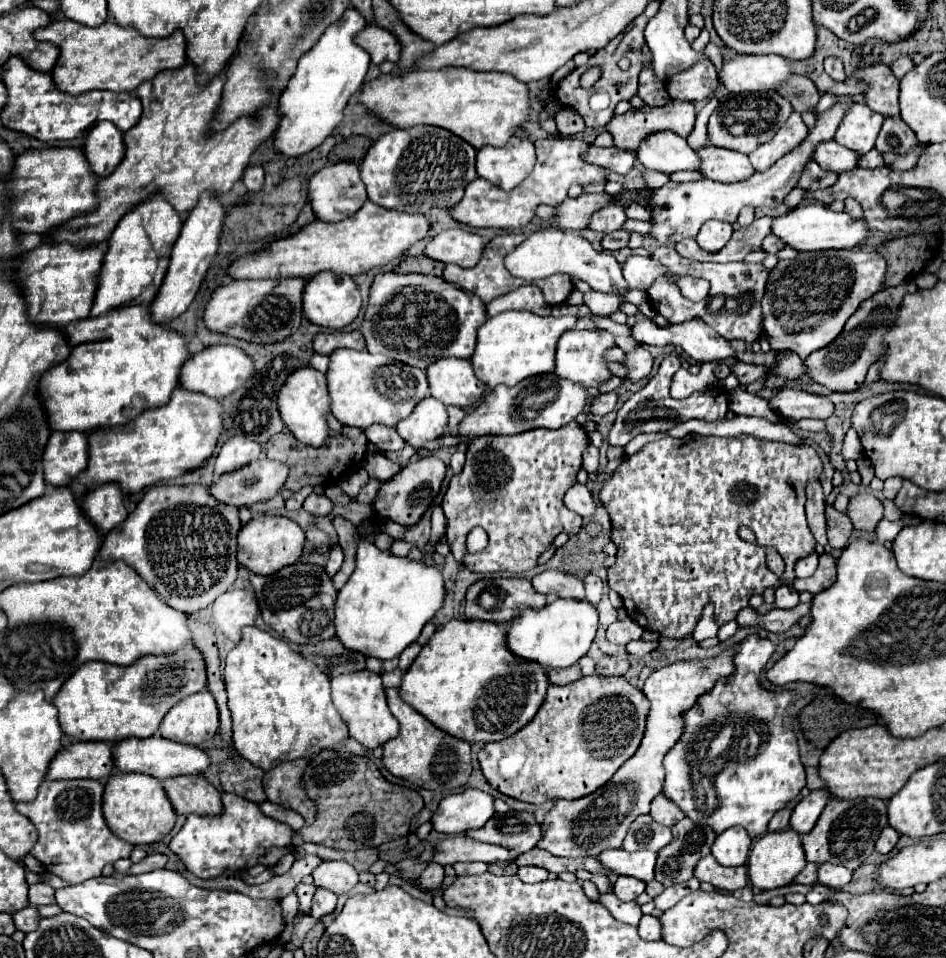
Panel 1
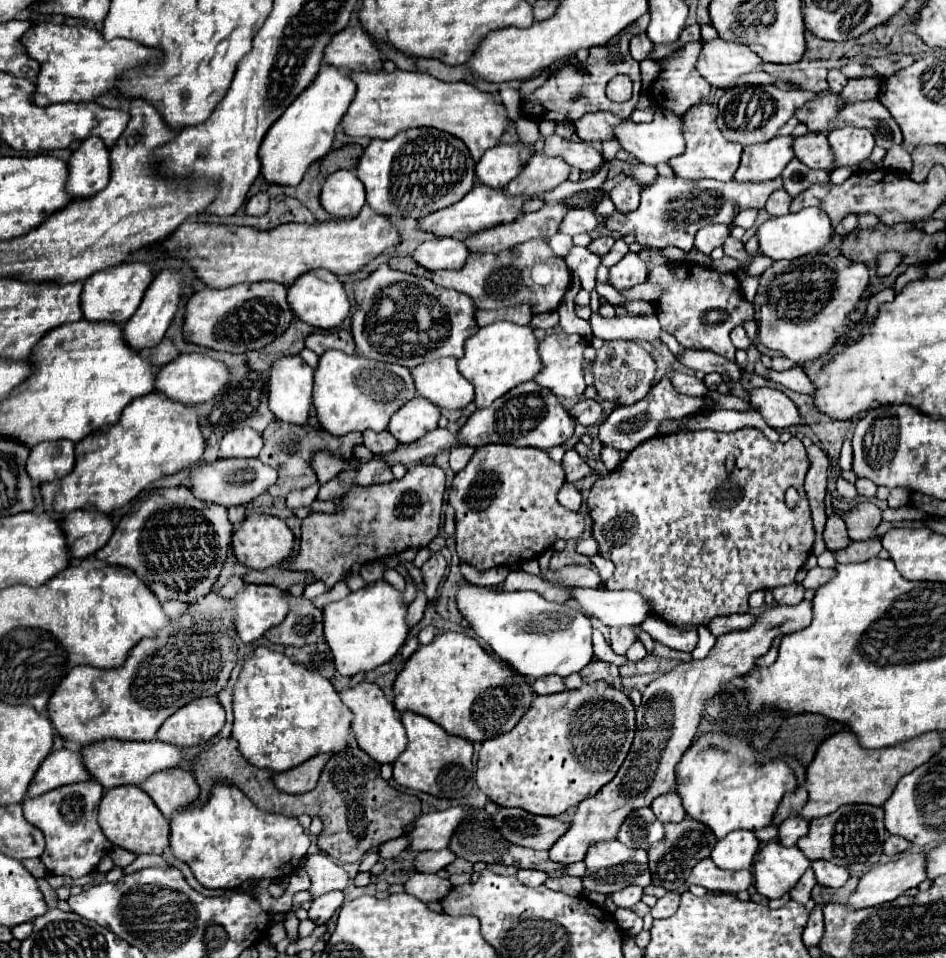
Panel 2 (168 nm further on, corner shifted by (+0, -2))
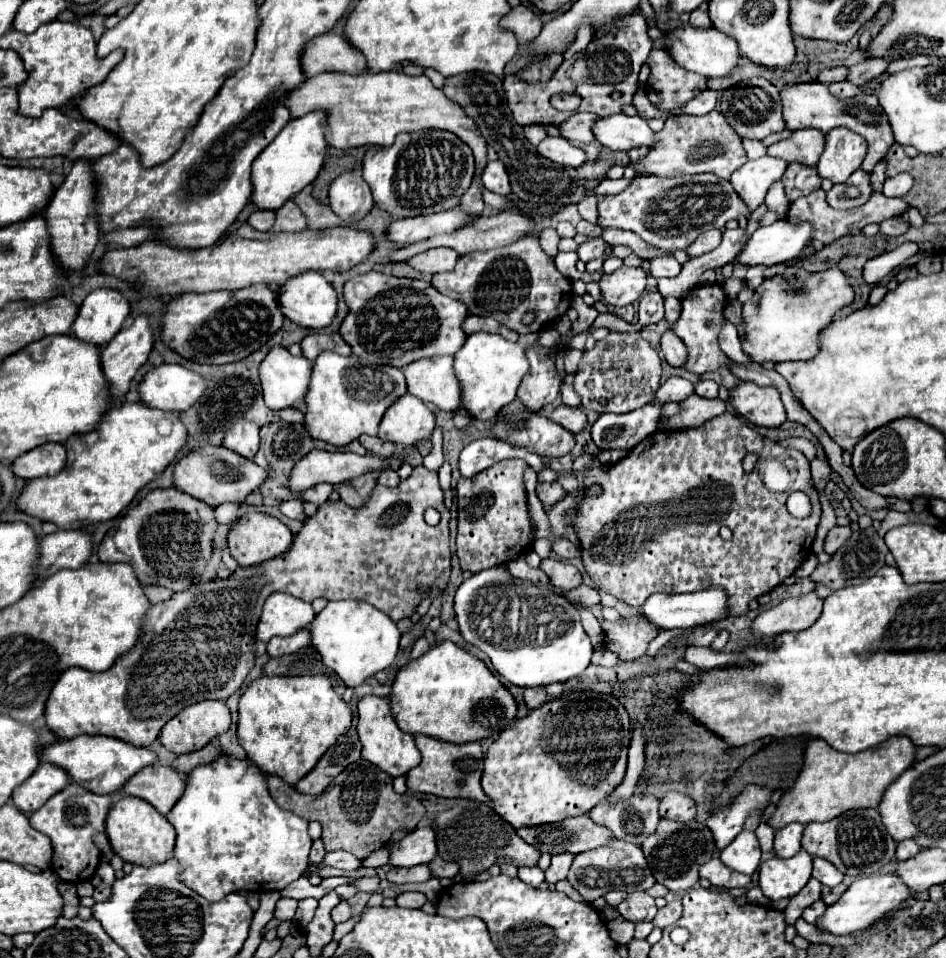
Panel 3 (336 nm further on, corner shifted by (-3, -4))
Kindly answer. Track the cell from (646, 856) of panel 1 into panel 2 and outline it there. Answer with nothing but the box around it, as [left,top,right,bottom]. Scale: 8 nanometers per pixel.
[581,840,651,894]

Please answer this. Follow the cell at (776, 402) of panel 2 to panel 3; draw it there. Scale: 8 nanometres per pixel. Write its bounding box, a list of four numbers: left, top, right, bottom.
[728,382,786,428]

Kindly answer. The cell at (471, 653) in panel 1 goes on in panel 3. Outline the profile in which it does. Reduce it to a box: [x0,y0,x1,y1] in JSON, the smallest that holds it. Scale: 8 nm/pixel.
[390,640,516,744]

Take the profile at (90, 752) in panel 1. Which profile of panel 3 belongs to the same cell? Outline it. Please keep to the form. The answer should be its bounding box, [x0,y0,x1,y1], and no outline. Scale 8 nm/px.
[12,762,70,814]

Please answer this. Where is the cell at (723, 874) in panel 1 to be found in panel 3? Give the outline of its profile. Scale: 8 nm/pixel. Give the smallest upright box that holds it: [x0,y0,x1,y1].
[700,856,750,890]

